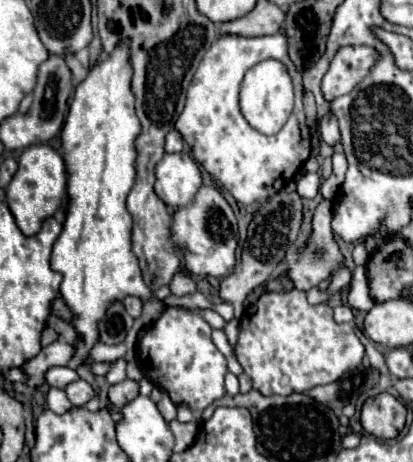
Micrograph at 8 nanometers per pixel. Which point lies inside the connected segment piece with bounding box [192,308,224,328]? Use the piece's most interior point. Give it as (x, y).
(215, 320)

